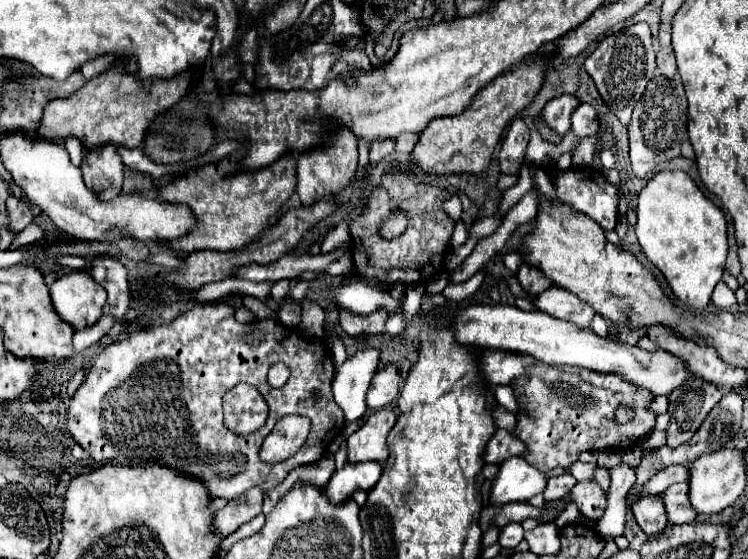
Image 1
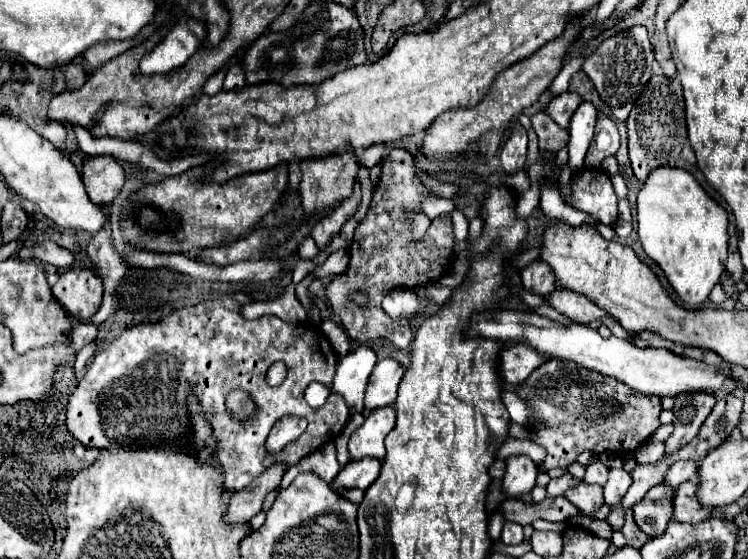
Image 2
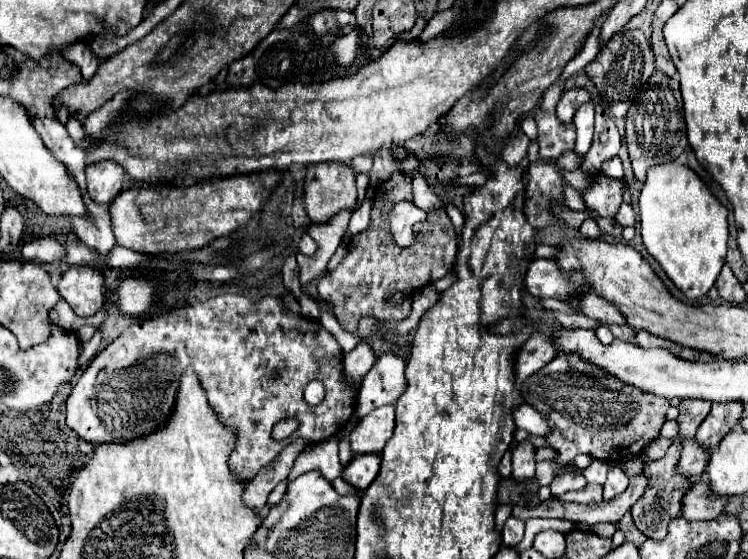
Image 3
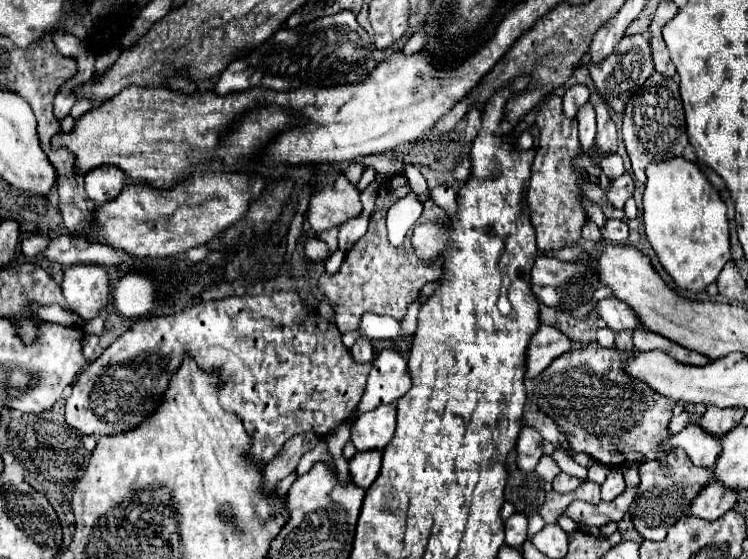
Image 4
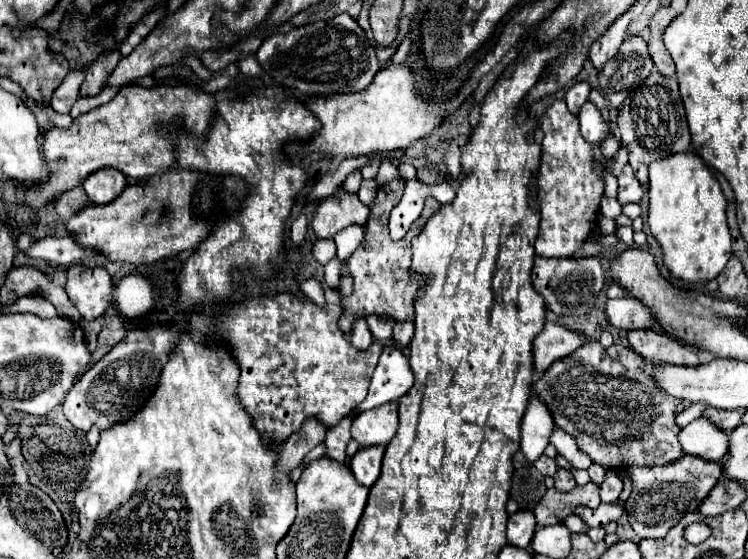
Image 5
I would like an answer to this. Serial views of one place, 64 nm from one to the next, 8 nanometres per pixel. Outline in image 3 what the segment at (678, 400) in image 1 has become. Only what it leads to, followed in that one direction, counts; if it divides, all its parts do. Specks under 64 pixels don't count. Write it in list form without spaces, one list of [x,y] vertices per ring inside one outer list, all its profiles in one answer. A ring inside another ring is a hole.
[[[682,400],[678,410],[678,420],[704,420],[704,416],[710,412],[712,404],[704,404],[704,400]],[[672,444],[666,452],[666,456],[662,460],[654,460],[644,464],[644,476],[648,478],[648,486],[644,490],[644,494],[638,498],[638,502],[632,506],[632,520],[636,524],[636,528],[652,538],[652,540],[664,540],[666,538],[666,528],[668,524],[680,516],[682,512],[682,498],[686,496],[686,492],[692,486],[692,480],[688,476],[680,476],[678,472],[678,460],[682,454],[682,444]]]

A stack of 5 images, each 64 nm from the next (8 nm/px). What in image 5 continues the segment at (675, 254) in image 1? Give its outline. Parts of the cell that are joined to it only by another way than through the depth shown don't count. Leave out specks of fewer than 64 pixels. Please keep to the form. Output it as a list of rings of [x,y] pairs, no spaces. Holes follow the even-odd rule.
[[[694,152],[668,156],[652,162],[648,188],[648,226],[662,246],[670,272],[688,282],[716,278],[732,256],[732,236],[726,222],[728,204],[710,168]]]

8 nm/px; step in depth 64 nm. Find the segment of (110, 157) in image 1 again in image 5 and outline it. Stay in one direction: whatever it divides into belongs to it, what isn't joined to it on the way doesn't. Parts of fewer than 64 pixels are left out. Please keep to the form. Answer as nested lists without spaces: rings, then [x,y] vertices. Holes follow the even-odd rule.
[[[102,168],[84,180],[86,196],[92,204],[108,204],[112,202],[126,186],[126,176],[116,172],[116,168]]]

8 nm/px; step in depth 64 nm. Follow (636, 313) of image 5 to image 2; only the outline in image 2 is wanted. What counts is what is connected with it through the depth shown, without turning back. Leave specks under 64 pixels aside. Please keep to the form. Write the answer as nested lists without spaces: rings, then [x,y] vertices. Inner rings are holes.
[[[560,288],[548,296],[548,302],[552,308],[562,312],[564,316],[570,316],[576,322],[592,322],[602,320],[608,316],[604,308],[600,308],[594,300],[588,300],[588,296],[582,296],[578,292],[570,292],[566,288]]]

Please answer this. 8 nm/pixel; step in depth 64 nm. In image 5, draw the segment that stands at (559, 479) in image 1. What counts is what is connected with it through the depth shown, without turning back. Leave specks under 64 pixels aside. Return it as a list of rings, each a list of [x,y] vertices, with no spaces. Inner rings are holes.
[[[558,468],[556,474],[554,474],[554,488],[556,490],[562,490],[562,492],[568,492],[576,486],[576,480],[572,476],[570,470],[564,470],[564,468]]]

